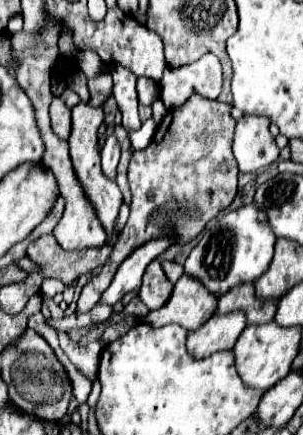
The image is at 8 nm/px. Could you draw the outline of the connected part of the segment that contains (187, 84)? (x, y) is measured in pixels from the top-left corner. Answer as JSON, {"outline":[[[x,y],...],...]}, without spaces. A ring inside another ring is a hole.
{"outline":[[[214,53],[202,55],[190,65],[178,69],[166,67],[160,79],[160,99],[166,109],[180,107],[190,95],[198,93],[208,99],[216,99],[222,91],[222,67]]]}

